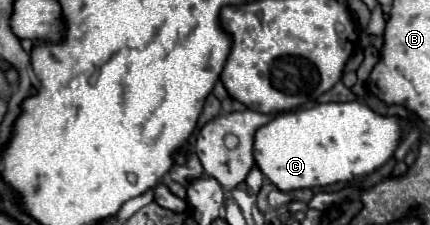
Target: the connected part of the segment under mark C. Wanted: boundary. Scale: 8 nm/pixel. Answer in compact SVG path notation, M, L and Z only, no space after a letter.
M351 100L351 102L329 102L317 104L307 110L287 112L273 118L269 124L261 126L255 134L255 162L261 172L283 192L299 190L299 188L315 188L327 186L335 182L345 182L363 174L371 174L379 166L383 166L401 142L401 120L397 116L381 116L373 112L367 104Z

